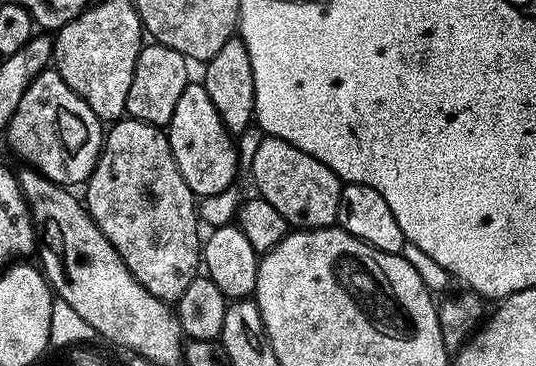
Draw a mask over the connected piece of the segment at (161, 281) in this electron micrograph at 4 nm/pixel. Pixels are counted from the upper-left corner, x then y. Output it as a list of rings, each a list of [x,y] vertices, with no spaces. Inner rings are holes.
[[[127,116],[111,123],[107,127],[103,142],[100,143],[100,158],[96,161],[94,172],[88,177],[86,189],[88,189],[86,209],[89,216],[96,221],[96,226],[106,236],[106,240],[110,240],[110,244],[116,249],[118,256],[122,256],[126,268],[130,268],[130,272],[138,280],[138,284],[142,284],[142,288],[146,288],[146,292],[150,292],[156,298],[161,298],[169,304],[175,303],[176,299],[182,296],[182,292],[186,292],[190,280],[198,277],[198,267],[202,262],[202,234],[196,231],[196,226],[198,227],[198,199],[186,184],[186,180],[182,180],[182,172],[178,172],[178,164],[172,155],[167,133],[161,127],[151,126],[140,122],[137,118]]]

